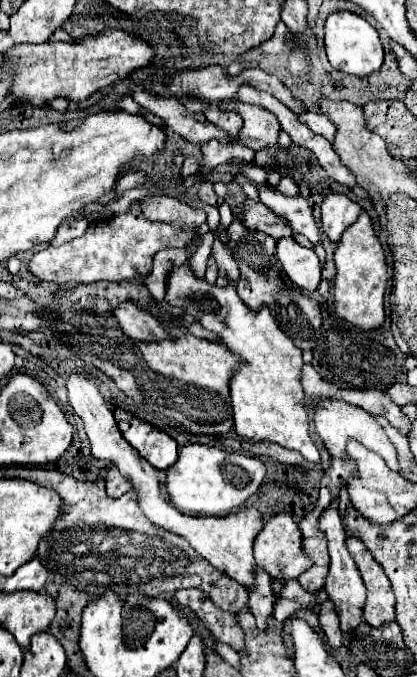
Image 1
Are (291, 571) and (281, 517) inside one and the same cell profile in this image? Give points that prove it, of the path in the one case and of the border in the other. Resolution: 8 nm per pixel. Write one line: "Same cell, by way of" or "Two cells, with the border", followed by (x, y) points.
Same cell, by way of (283, 544)

